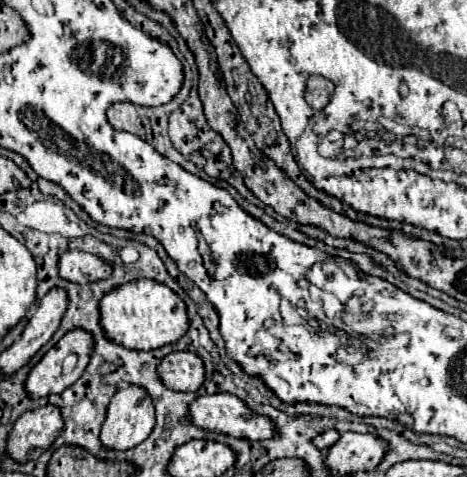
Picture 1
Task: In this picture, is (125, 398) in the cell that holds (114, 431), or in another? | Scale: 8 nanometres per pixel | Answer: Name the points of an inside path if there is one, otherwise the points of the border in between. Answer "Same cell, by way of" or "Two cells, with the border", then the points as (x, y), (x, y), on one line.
Same cell, by way of (122, 415)

